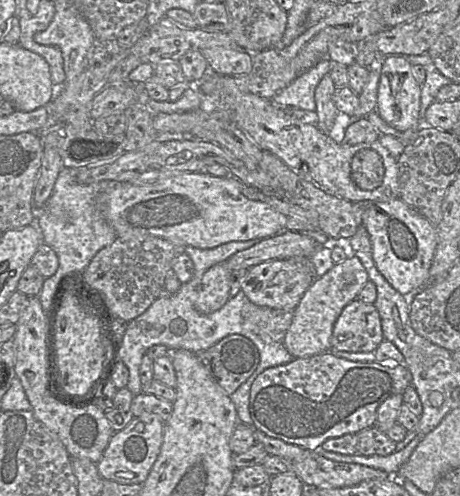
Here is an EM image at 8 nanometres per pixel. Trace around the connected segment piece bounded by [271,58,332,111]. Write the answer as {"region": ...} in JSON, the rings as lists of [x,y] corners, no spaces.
{"region":[[[324,58],[310,69],[298,75],[287,87],[276,93],[271,99],[283,108],[300,108],[315,111],[315,89],[320,80],[329,74],[332,62]]]}

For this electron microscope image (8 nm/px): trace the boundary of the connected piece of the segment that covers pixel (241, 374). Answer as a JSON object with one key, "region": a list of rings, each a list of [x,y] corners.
{"region":[[[239,334],[225,336],[196,355],[217,386],[228,396],[248,380],[260,362],[255,344]]]}

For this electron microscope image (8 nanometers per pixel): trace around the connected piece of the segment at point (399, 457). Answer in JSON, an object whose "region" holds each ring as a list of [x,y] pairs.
{"region":[[[419,434],[412,439],[403,449],[399,449],[387,456],[371,455],[365,456],[360,453],[354,455],[340,454],[336,452],[329,452],[327,450],[319,449],[325,458],[343,463],[354,463],[363,466],[368,466],[374,469],[383,470],[390,474],[397,474],[399,468],[409,459],[416,446],[425,437]]]}

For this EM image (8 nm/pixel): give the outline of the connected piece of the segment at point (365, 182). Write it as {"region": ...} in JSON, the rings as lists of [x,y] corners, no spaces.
{"region":[[[372,149],[358,151],[351,160],[351,178],[362,190],[374,190],[383,181],[385,169],[381,156]]]}

